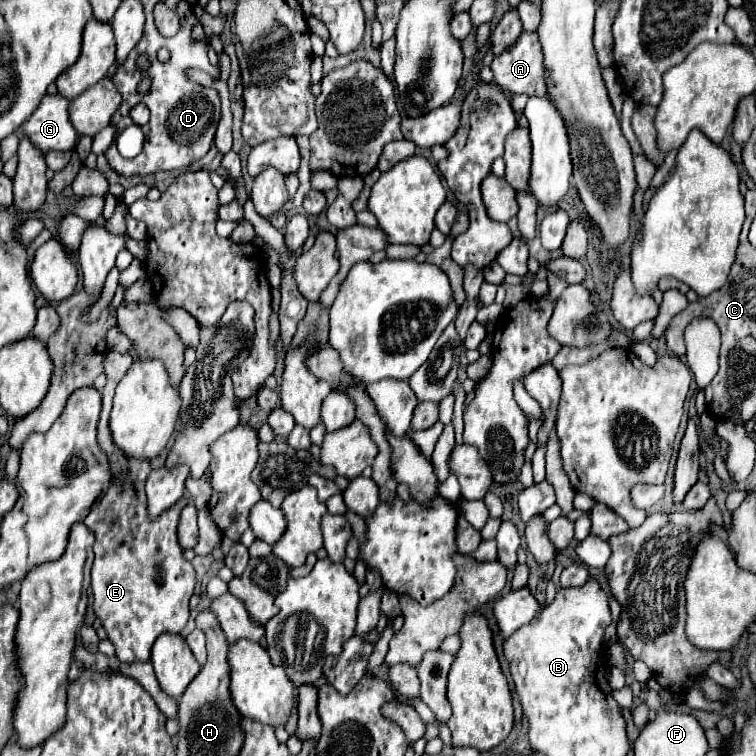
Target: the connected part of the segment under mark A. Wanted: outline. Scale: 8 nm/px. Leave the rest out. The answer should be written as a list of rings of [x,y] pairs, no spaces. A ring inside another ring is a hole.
[[[522,32],[520,38],[492,62],[494,82],[508,94],[546,96],[546,72],[538,34]]]

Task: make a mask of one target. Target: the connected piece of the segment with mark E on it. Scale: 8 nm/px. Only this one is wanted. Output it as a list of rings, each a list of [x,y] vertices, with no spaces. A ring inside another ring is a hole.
[[[144,460],[128,462],[130,472],[126,480],[120,486],[112,484],[108,488],[108,492],[84,518],[84,524],[96,536],[92,546],[94,612],[102,620],[108,640],[114,644],[118,660],[148,662],[152,644],[160,634],[178,634],[186,626],[190,616],[188,600],[194,594],[196,572],[184,558],[184,550],[176,538],[178,516],[188,504],[186,498],[166,510],[158,520],[150,522],[146,514],[144,482],[151,466]]]

